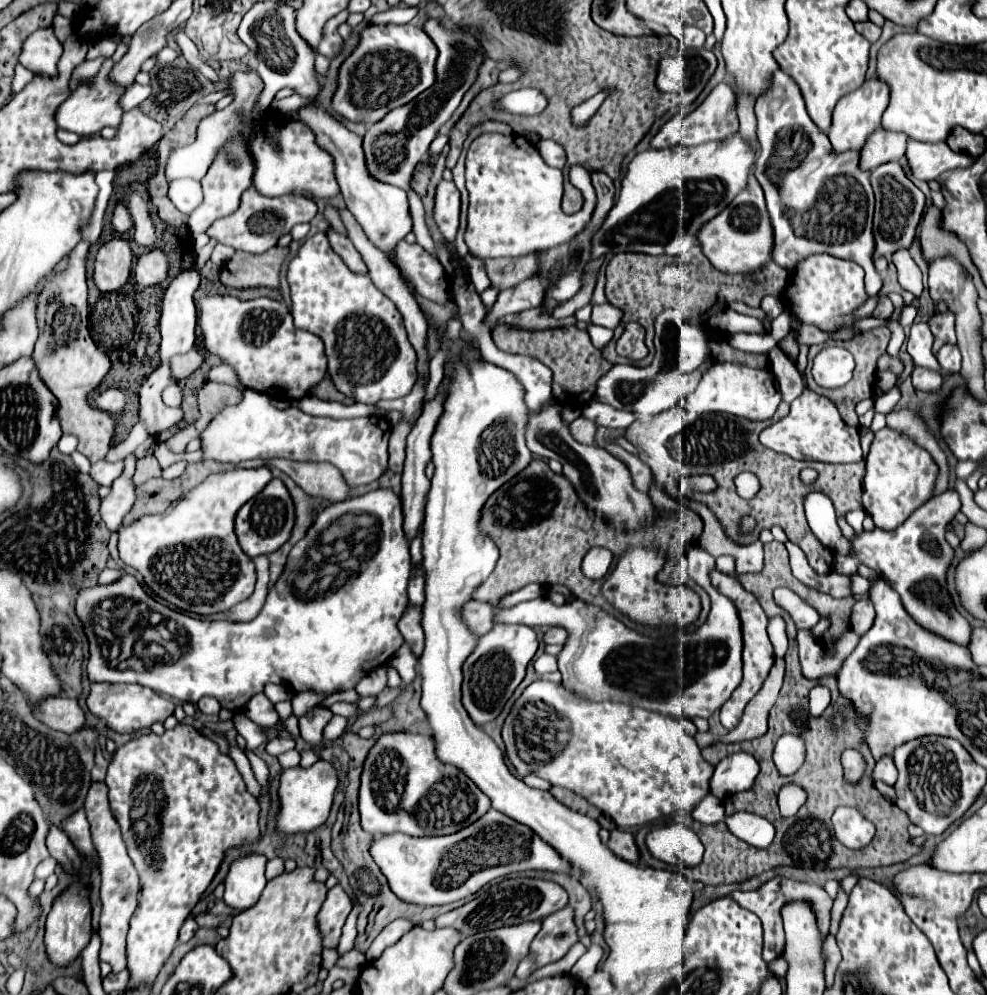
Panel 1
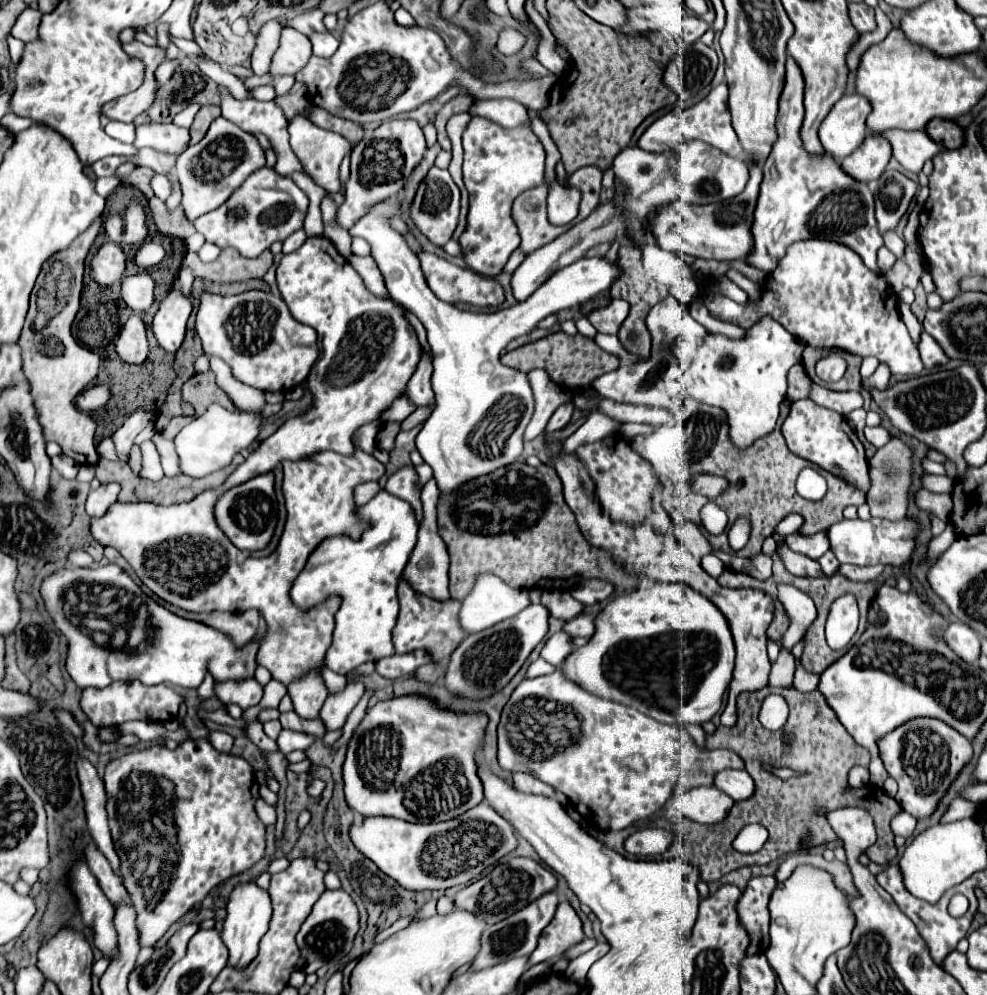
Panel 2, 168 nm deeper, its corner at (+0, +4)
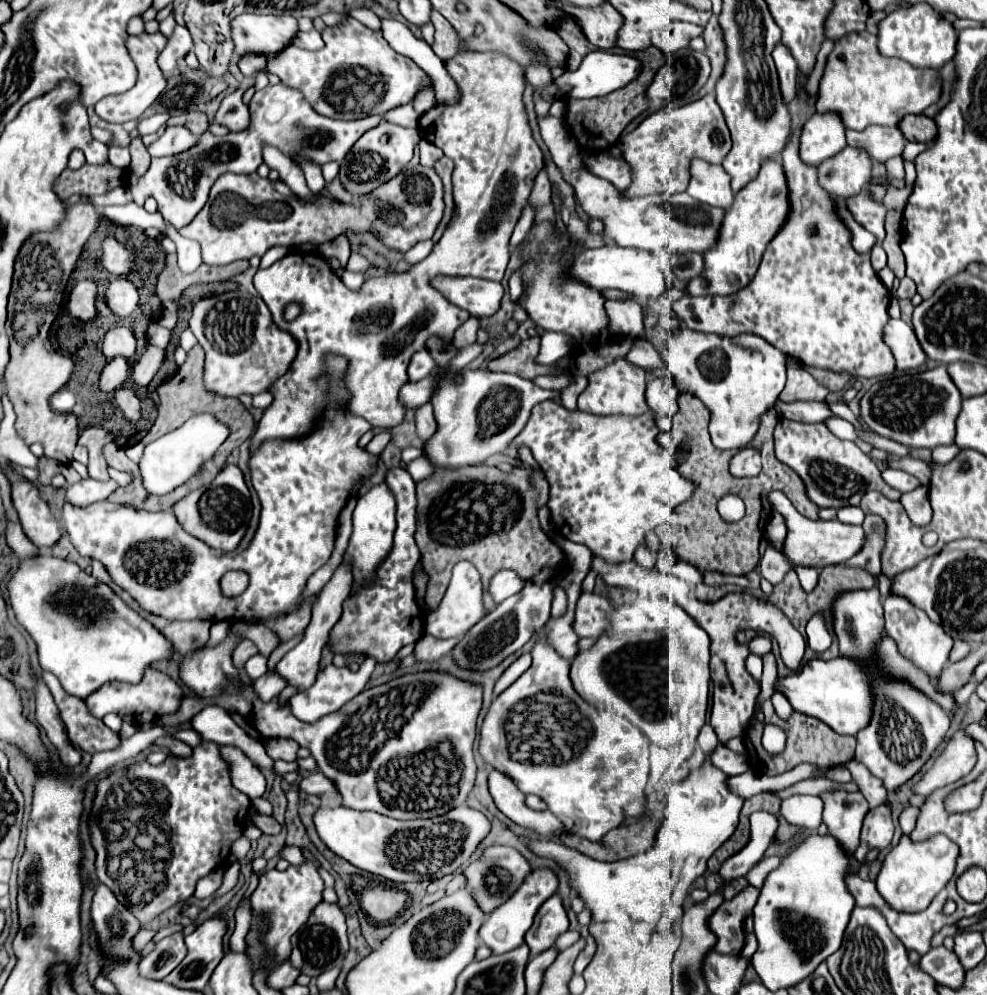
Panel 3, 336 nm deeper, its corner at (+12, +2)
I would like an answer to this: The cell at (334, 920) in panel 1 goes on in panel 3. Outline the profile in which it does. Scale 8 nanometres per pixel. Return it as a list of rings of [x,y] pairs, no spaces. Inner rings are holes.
[[[321,901],[309,915],[307,923],[301,925],[301,929],[291,937],[293,953],[291,953],[291,965],[299,969],[303,975],[317,977],[319,973],[339,967],[349,951],[347,941],[347,923],[341,907],[337,903],[325,903]]]

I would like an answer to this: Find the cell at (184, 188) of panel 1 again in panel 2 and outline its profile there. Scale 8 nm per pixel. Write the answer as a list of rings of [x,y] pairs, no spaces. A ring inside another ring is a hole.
[[[155,173],[153,175],[153,179],[151,179],[151,189],[153,189],[153,193],[155,193],[155,197],[159,197],[159,199],[167,199],[169,195],[171,195],[171,183],[165,179],[165,175],[161,175],[161,173]]]

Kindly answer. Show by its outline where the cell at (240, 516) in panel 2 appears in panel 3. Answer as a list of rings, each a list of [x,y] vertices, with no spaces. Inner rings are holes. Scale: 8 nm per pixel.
[[[227,465],[209,487],[195,489],[175,505],[177,521],[181,521],[187,533],[193,533],[197,539],[223,553],[235,551],[239,547],[249,529],[251,511],[251,493],[245,483],[245,475],[237,465]]]

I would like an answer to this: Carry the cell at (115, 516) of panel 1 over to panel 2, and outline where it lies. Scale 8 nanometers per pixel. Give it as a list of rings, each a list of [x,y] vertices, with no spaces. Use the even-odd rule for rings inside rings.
[[[105,483],[105,485],[99,485],[99,489],[91,491],[89,497],[87,497],[87,503],[85,503],[87,513],[91,517],[105,515],[105,511],[109,509],[109,505],[117,501],[119,489],[121,489],[119,483]]]

